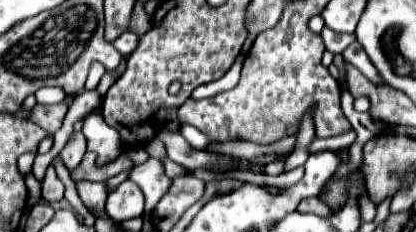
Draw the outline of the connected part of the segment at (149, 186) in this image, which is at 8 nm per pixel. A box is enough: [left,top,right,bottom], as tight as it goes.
[129,158,171,214]

